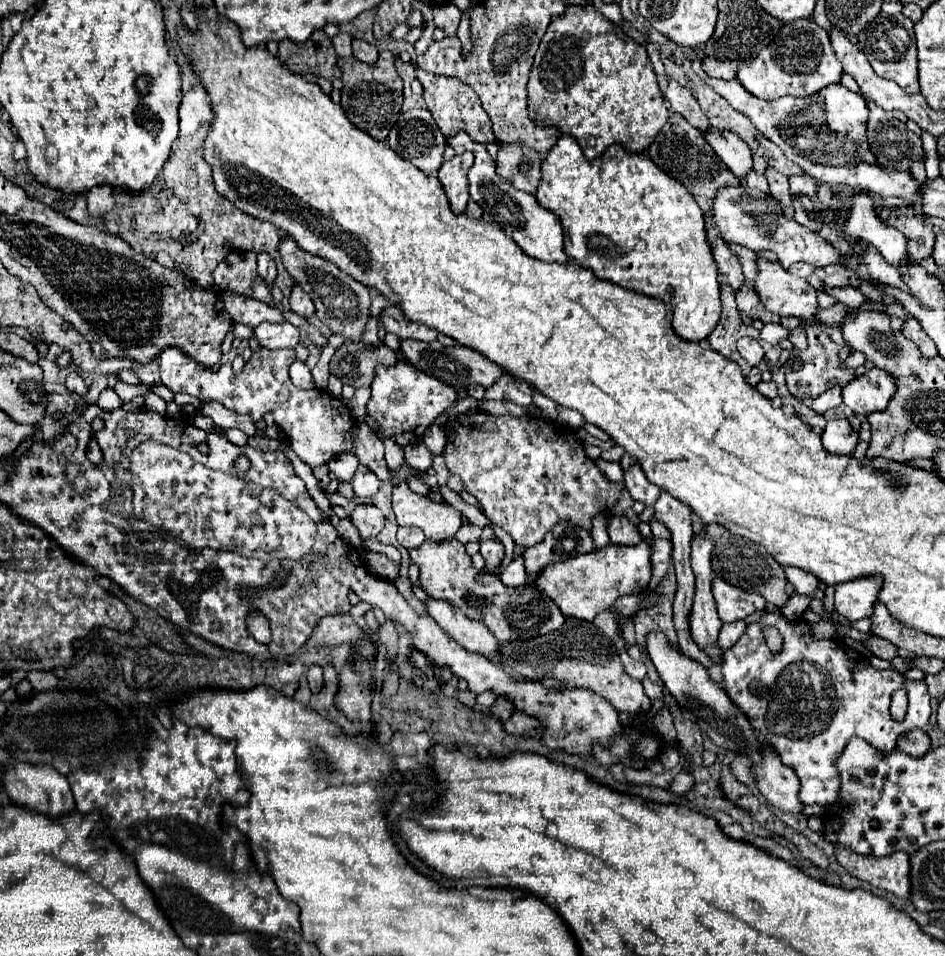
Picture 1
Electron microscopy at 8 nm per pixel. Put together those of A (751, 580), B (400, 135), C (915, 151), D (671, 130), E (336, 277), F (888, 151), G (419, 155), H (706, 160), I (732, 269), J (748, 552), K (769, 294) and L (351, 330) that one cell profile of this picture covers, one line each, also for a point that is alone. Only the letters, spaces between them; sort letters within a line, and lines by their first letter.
A J
B G
C F
D H
E L
I
K

